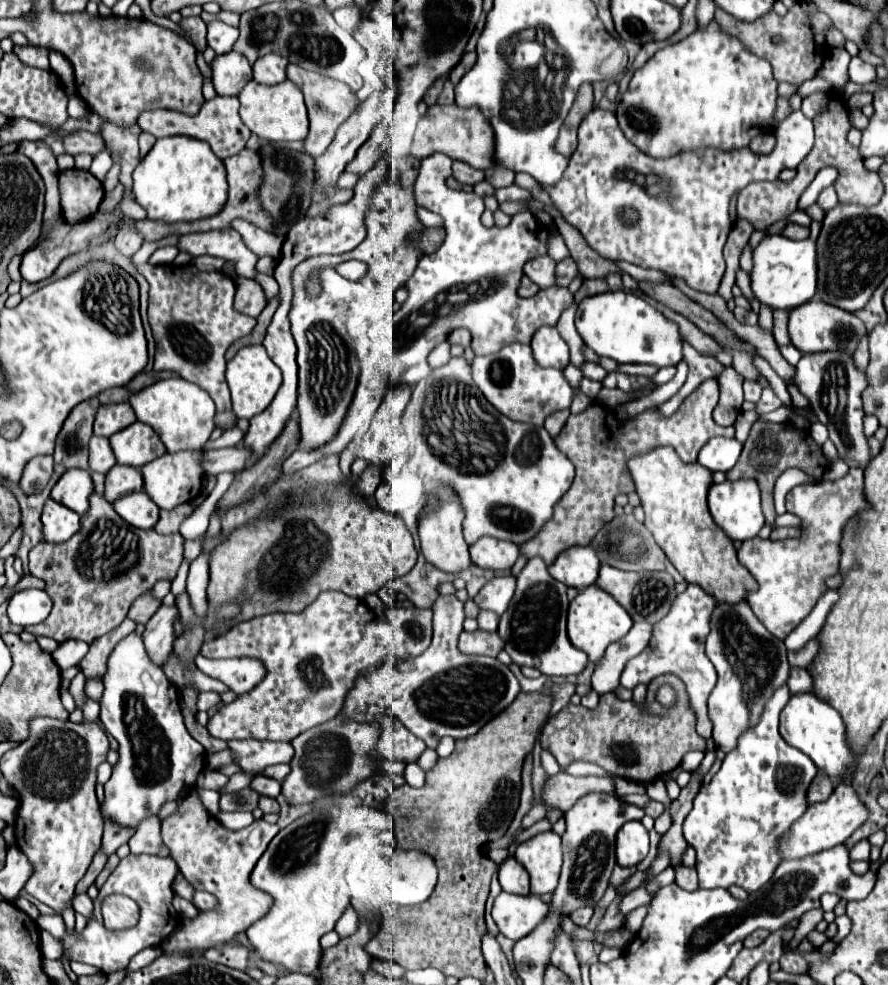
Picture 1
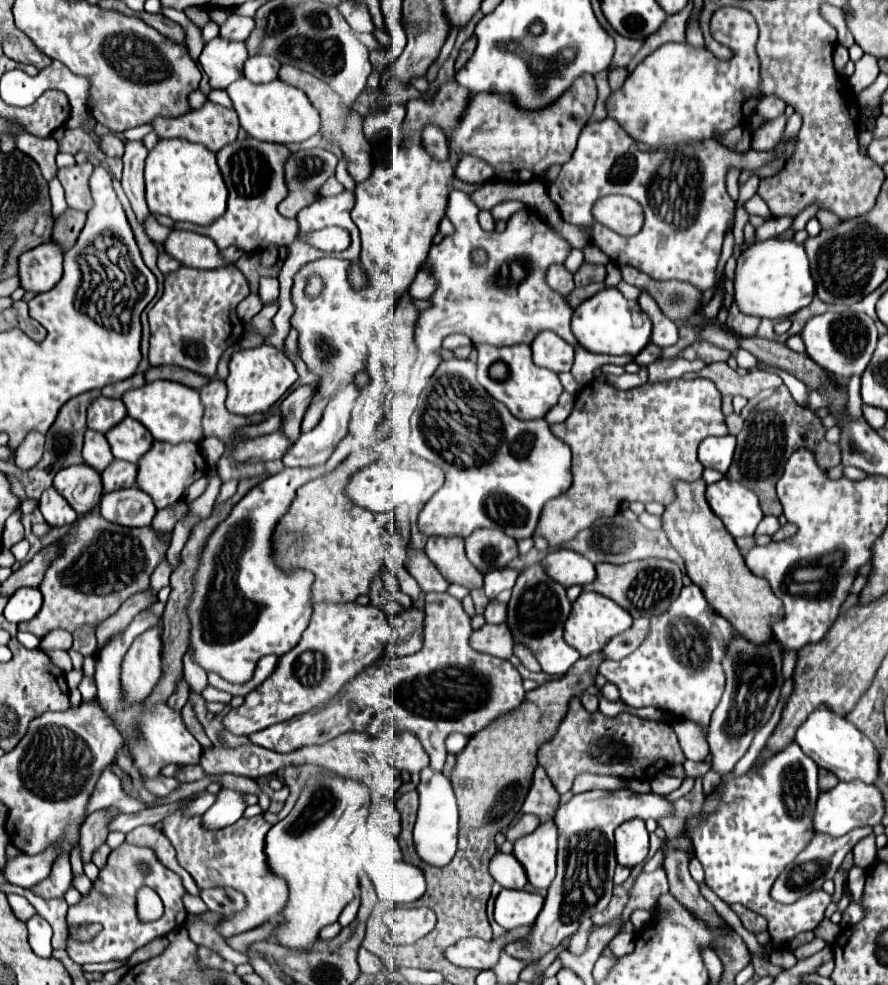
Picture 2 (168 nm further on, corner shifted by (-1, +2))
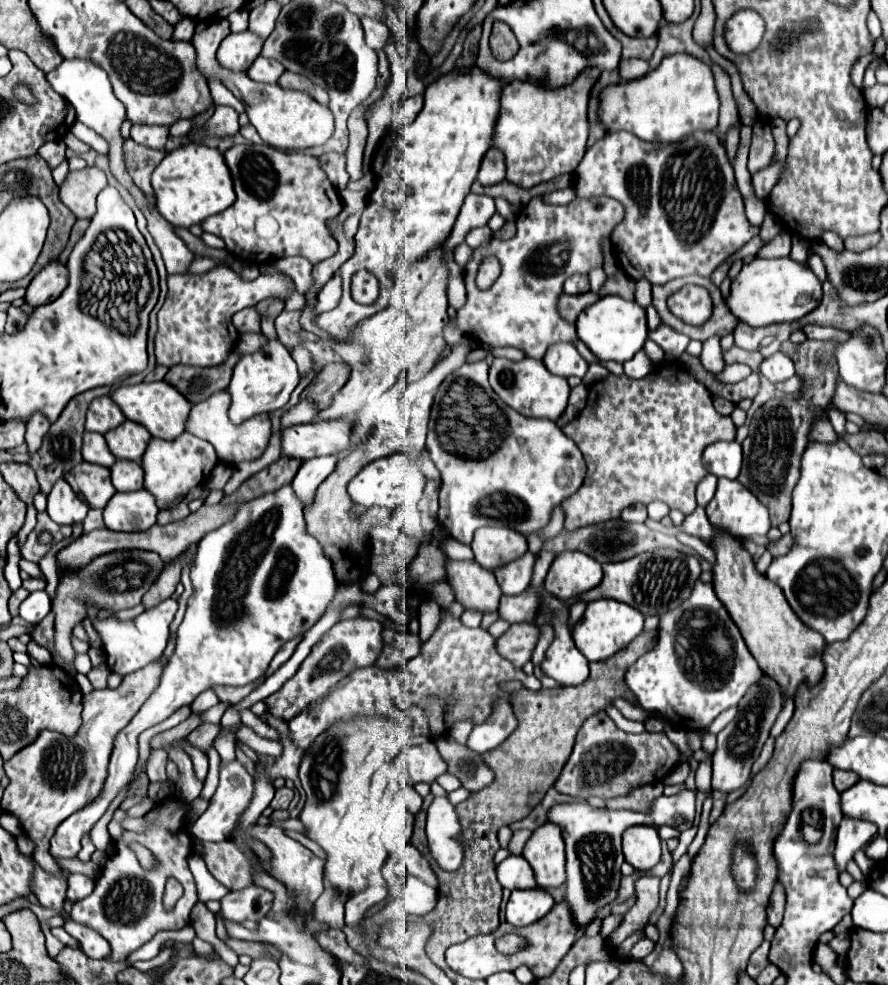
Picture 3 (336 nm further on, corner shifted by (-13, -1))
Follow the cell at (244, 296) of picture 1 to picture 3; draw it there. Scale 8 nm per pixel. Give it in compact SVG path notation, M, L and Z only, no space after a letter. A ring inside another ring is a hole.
M254 307L242 309L232 315L232 325L236 325L238 333L260 333L260 315Z

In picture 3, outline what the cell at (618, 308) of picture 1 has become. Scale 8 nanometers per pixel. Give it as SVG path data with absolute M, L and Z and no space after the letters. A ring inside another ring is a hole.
M616 295L600 297L596 303L588 305L576 319L576 331L578 337L584 341L584 345L600 359L600 361L618 361L624 363L632 359L648 339L648 325L646 325L646 313L636 301L626 301Z

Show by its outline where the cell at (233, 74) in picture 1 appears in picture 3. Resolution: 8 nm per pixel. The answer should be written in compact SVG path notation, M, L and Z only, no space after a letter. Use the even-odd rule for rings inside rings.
M240 31L240 33L230 33L218 49L218 61L222 67L232 69L232 71L246 71L252 61L260 55L264 41L256 37L252 31Z

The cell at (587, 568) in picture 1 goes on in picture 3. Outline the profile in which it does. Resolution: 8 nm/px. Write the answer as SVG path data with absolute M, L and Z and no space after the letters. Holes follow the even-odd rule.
M564 551L556 555L544 589L562 601L570 597L578 597L584 591L590 591L602 581L602 567L598 561L580 551Z

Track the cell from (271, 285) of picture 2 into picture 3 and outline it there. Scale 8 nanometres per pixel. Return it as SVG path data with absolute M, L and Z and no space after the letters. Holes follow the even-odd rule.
M264 318L261 321L261 332L266 335L266 343L262 345L260 351L240 357L240 361L234 367L232 381L228 385L228 393L232 395L230 419L234 423L242 423L258 413L272 413L276 409L282 409L300 381L296 363L290 351L278 341L274 321L271 318Z

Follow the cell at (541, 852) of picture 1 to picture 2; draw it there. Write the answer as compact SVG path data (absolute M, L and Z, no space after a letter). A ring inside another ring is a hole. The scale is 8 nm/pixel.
M544 822L532 834L514 842L514 856L526 870L528 882L534 888L548 888L556 876L556 852L558 852L558 830L556 824Z

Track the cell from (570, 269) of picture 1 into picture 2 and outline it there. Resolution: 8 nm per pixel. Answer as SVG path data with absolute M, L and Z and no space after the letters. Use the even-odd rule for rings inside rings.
M584 262L580 266L580 270L574 272L574 282L576 282L576 286L588 286L594 280L596 282L604 282L604 276L606 276L606 268L604 266Z

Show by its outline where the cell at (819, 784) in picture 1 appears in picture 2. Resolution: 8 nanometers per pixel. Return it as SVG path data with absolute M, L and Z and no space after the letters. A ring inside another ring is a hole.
M820 770L820 780L818 780L818 784L820 784L820 792L828 792L828 790L832 790L836 784L838 784L838 778L832 774L832 772L828 772L828 770Z

